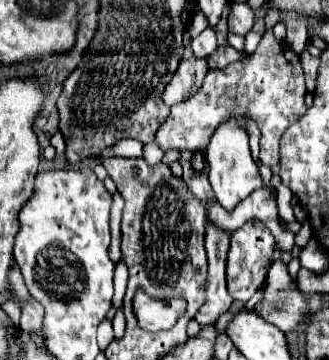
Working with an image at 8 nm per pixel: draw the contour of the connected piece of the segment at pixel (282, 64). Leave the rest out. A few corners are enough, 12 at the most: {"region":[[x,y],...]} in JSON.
{"region":[[266,30],[242,62],[210,70],[158,128],[162,152],[204,148],[250,112],[260,162],[306,114],[300,56]]}

